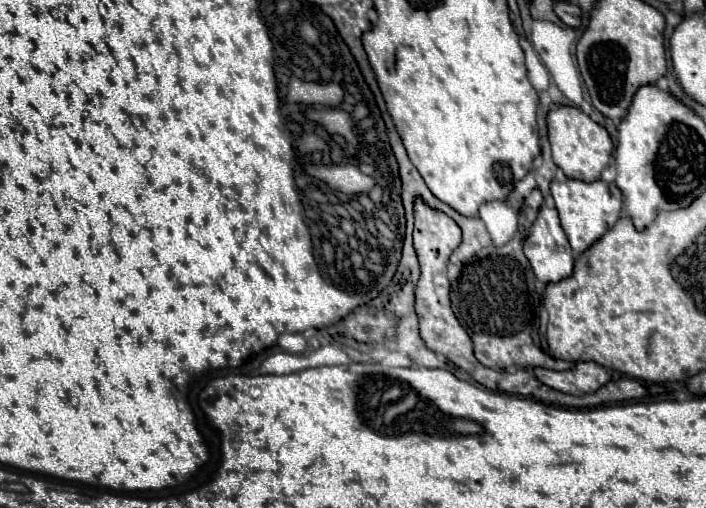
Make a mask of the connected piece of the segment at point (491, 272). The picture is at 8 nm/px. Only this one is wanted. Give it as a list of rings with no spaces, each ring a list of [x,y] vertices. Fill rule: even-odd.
[[[517,233],[503,247],[495,249],[491,255],[467,263],[461,269],[461,275],[457,279],[457,289],[451,291],[451,303],[453,303],[453,313],[455,313],[457,321],[463,325],[463,329],[467,331],[467,335],[473,341],[475,357],[485,367],[491,367],[491,369],[505,369],[505,367],[511,367],[511,365],[545,367],[545,369],[557,369],[559,367],[557,361],[551,359],[547,353],[543,353],[531,339],[533,325],[537,325],[537,321],[539,321],[537,315],[539,315],[541,299],[539,299],[537,287],[535,287],[533,269],[531,269],[527,257],[523,255],[523,237],[521,237],[521,233]]]

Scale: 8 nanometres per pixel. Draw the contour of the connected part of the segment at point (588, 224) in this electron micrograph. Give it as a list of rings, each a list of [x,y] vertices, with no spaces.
[[[565,179],[563,183],[553,181],[551,195],[559,211],[561,227],[565,229],[575,255],[581,255],[595,241],[599,241],[617,223],[621,209],[623,209],[621,191],[617,189],[615,183],[605,183],[605,181],[593,181],[593,183],[585,183],[577,179]]]

